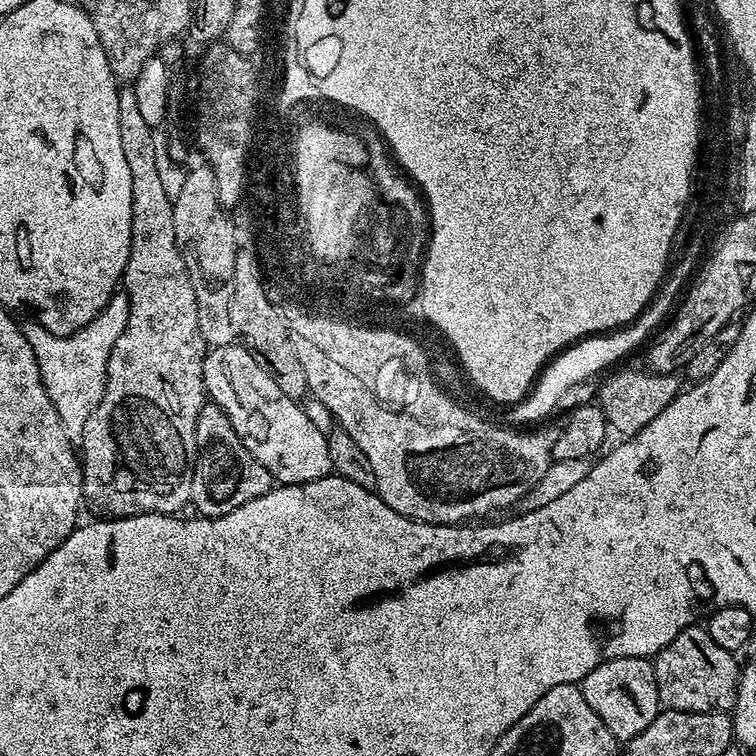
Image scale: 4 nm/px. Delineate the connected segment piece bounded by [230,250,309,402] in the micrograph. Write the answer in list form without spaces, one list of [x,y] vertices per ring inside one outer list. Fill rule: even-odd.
[[[245,250],[237,251],[234,266],[234,302],[230,302],[230,322],[234,322],[236,335],[246,345],[248,351],[267,368],[274,382],[278,382],[278,390],[282,390],[286,398],[297,402],[303,401],[303,396],[309,395],[306,370],[302,370],[301,360],[294,350],[291,335],[285,333],[281,318],[269,307],[264,298],[256,269],[251,254]]]

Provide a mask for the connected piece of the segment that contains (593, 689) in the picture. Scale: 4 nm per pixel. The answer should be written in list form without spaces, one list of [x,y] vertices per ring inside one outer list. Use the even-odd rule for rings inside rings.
[[[627,656],[626,658],[614,658],[604,660],[586,678],[580,681],[578,687],[590,702],[590,710],[606,722],[606,730],[614,734],[617,742],[627,742],[642,734],[650,722],[662,710],[660,695],[658,694],[658,682],[656,681],[656,669],[651,659],[643,656]]]

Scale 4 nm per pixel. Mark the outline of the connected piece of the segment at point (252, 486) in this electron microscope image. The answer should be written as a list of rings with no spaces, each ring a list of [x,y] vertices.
[[[205,403],[198,414],[191,507],[196,507],[200,516],[230,514],[230,510],[246,506],[250,498],[258,498],[273,487],[270,470],[266,470],[266,466],[262,466],[246,446],[242,446],[242,438],[238,438],[228,415],[217,404]]]

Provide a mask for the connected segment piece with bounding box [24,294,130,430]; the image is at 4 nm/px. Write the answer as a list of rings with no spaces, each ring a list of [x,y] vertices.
[[[117,294],[86,327],[69,336],[50,334],[50,330],[35,322],[24,328],[24,337],[30,342],[38,358],[46,394],[50,394],[50,402],[54,402],[54,410],[58,410],[58,418],[65,428],[84,428],[86,418],[90,418],[90,414],[98,406],[104,393],[110,350],[114,350],[114,342],[118,342],[122,330],[126,330],[129,314],[127,295]]]

